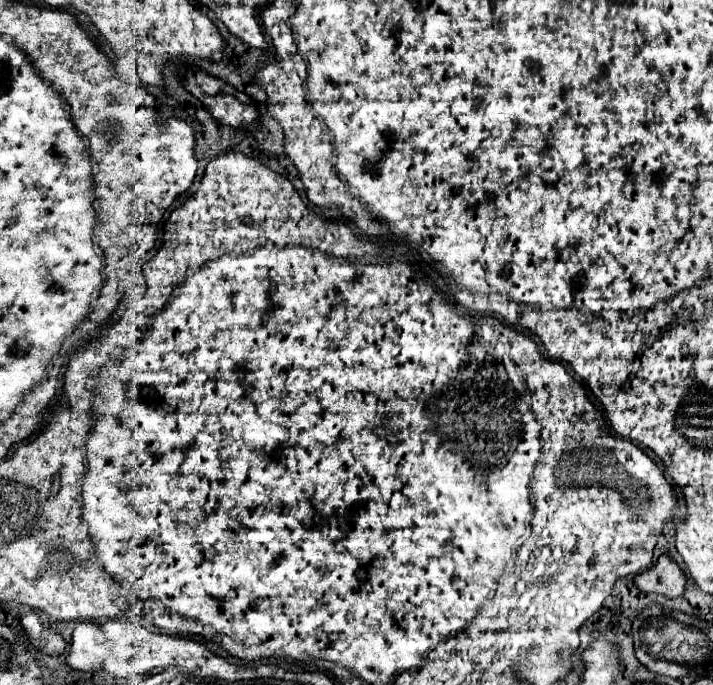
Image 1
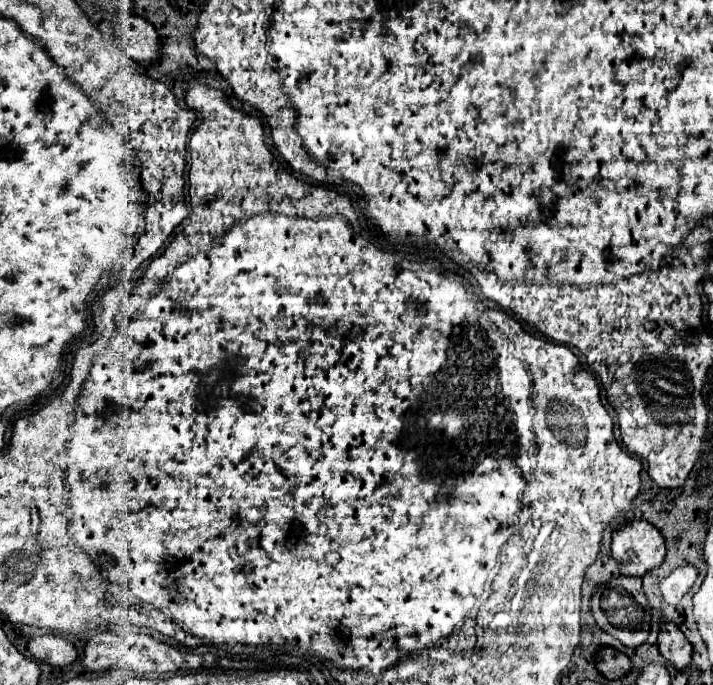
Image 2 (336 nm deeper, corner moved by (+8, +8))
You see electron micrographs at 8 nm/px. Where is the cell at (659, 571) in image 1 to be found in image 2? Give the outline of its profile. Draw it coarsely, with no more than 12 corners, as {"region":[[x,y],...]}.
{"region":[[646,520],[612,532],[624,576],[644,576],[666,556],[664,536]]}

